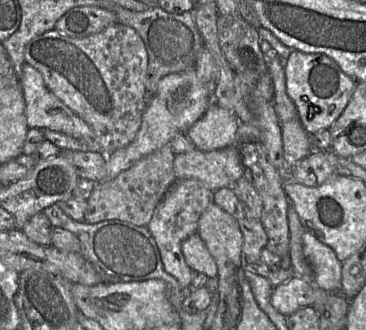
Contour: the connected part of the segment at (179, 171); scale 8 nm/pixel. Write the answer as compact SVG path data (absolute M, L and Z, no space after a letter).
M238 144L202 151L196 148L185 154L176 154L174 172L177 179L195 179L215 192L220 188L231 188L243 176Z

